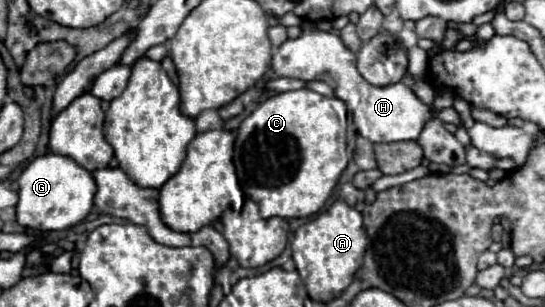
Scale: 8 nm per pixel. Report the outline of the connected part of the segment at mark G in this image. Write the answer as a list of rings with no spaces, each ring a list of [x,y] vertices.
[[[42,155],[36,157],[20,175],[20,201],[16,205],[16,219],[22,227],[36,231],[60,231],[78,225],[92,211],[92,199],[96,193],[94,179],[90,171],[82,169],[76,161],[62,155]]]

